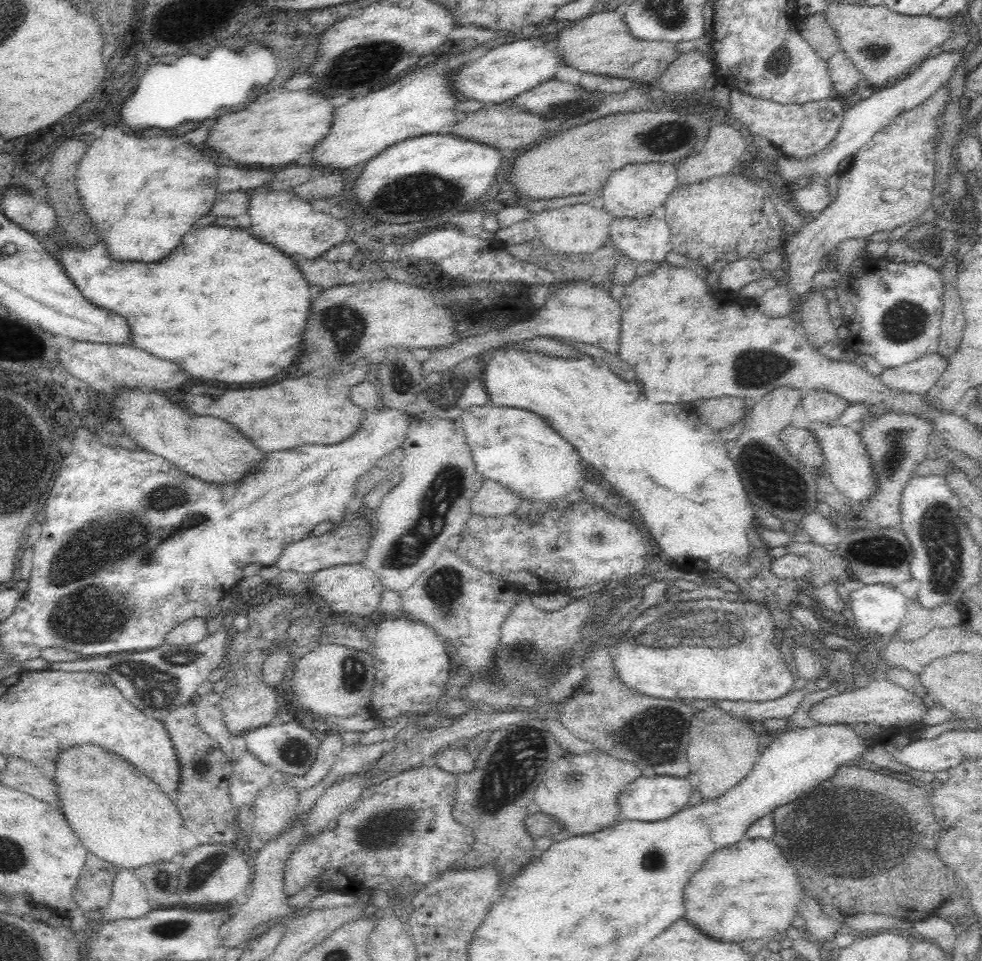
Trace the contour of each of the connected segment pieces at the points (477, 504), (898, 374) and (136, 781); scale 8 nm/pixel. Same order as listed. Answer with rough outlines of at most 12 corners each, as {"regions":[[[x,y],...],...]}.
{"regions":[[[485,480],[471,498],[471,514],[506,516],[521,496]],[[936,350],[879,377],[892,390],[922,395],[948,362]],[[78,744],[49,784],[86,850],[127,869],[184,854],[172,796]]]}

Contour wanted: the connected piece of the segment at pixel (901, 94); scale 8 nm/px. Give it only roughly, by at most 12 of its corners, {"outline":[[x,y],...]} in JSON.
{"outline":[[961,51],[924,58],[845,111],[838,135],[808,159],[769,163],[788,182],[828,179],[901,112],[930,98]]}

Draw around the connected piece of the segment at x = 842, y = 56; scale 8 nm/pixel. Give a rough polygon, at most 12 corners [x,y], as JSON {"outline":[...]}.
{"outline":[[840,50],[826,61],[833,92],[855,91],[862,73]]}

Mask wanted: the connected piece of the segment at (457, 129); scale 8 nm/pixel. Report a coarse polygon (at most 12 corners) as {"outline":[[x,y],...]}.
{"outline":[[495,104],[465,114],[454,134],[500,150],[536,144],[546,120]]}

